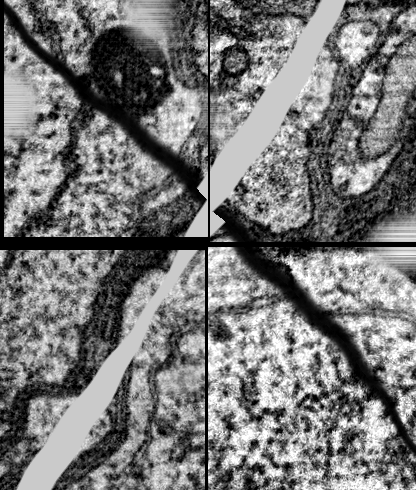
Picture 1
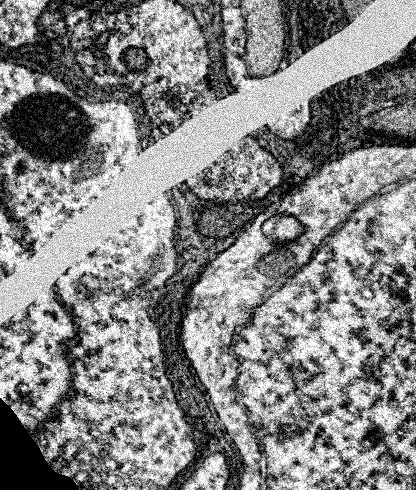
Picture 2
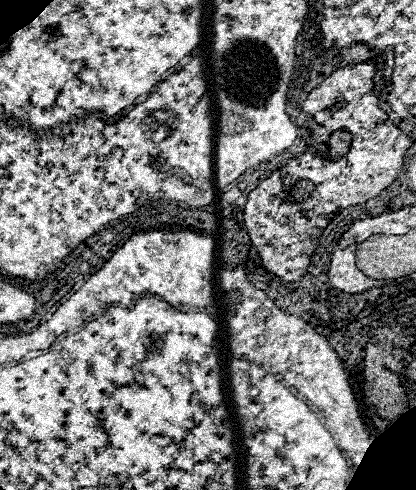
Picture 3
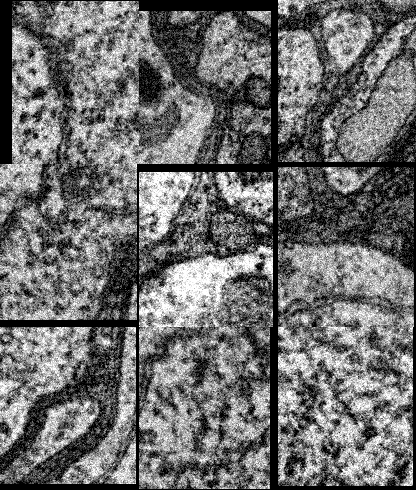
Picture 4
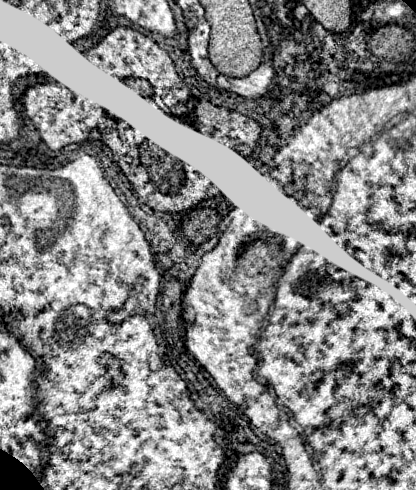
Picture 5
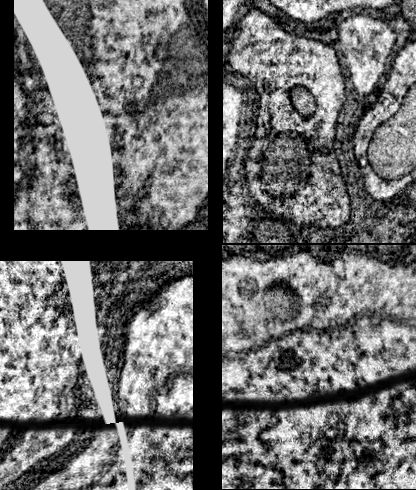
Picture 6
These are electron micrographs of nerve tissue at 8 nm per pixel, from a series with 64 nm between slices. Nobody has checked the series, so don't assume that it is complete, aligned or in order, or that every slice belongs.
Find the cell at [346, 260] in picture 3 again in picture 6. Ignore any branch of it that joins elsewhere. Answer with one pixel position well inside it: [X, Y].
[381, 189]

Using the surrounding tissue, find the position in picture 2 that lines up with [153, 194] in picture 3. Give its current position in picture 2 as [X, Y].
[152, 309]

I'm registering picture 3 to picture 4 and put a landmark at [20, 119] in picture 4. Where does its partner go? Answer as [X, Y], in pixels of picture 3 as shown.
[154, 20]

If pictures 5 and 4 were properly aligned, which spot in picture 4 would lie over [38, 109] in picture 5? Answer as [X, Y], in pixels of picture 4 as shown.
[215, 36]

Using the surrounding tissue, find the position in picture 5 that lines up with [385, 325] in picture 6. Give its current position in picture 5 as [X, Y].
[363, 163]

